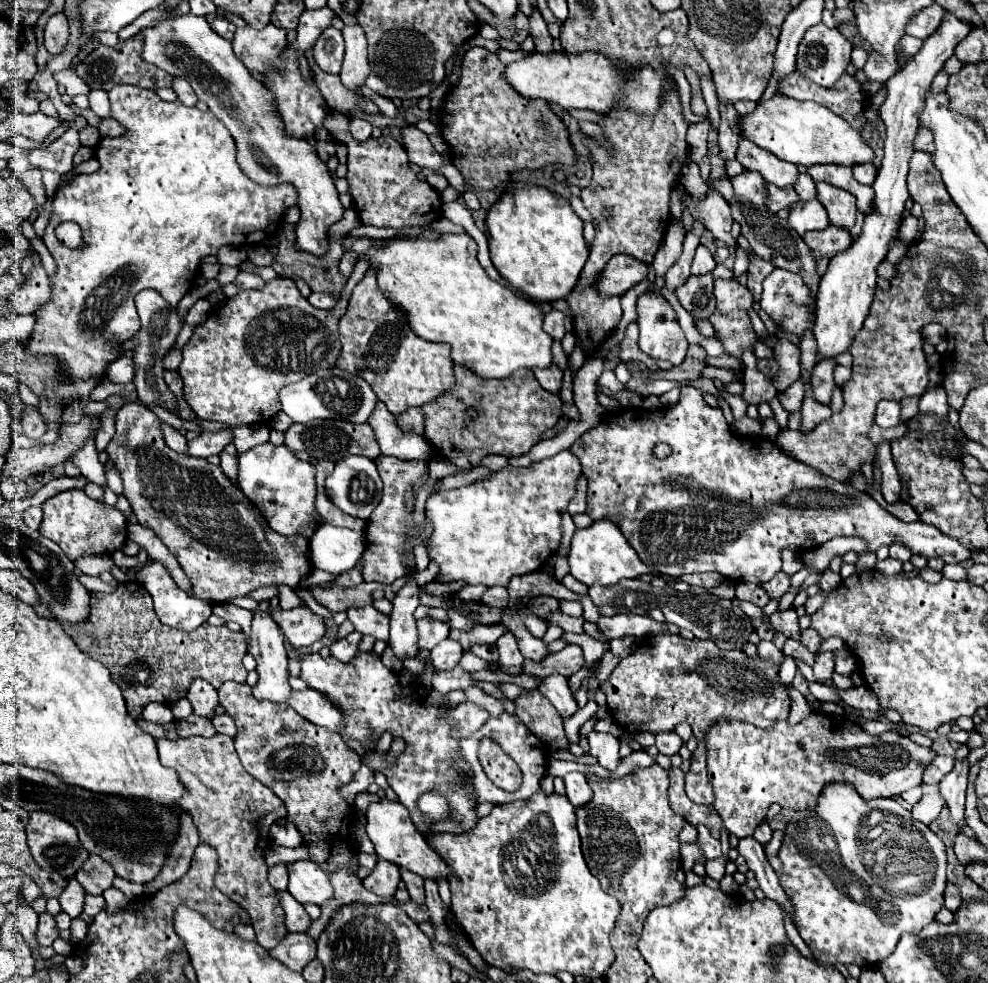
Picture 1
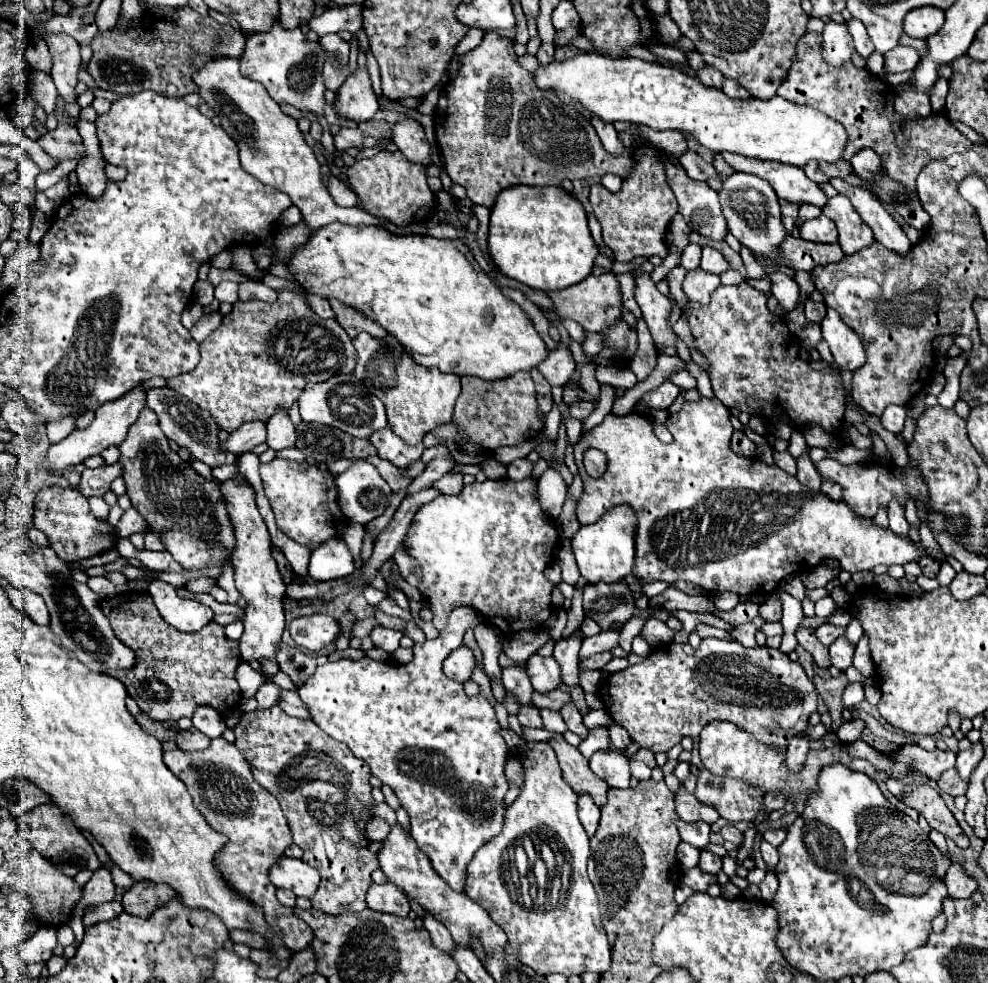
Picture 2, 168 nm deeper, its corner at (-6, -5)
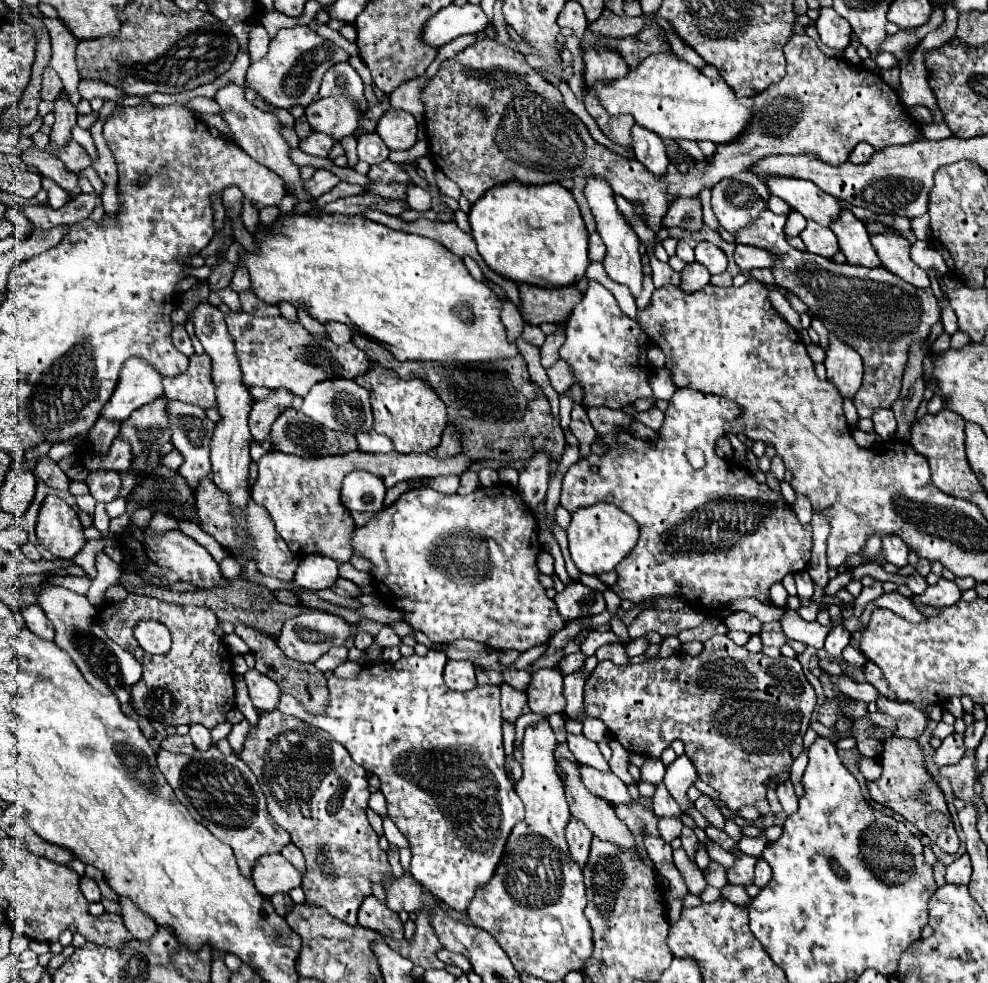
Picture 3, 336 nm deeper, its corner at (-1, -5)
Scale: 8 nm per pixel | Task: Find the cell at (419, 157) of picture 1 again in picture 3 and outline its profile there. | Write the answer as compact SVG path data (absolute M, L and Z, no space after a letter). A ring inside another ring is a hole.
M388 109L378 121L376 133L382 137L388 149L408 151L416 143L416 119L406 111Z

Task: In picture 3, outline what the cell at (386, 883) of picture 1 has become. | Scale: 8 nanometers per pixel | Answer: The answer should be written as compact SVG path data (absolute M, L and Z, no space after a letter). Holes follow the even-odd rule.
M368 895L362 901L362 905L358 909L358 923L362 927L370 927L374 931L380 931L382 935L392 937L392 939L404 937L404 927L402 927L398 913L390 911L386 907L386 903L378 901L374 895Z

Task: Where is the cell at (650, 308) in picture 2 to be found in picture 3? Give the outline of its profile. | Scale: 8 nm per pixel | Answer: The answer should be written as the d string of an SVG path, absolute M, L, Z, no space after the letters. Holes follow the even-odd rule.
M588 179L586 185L586 199L588 205L596 217L596 227L598 233L602 235L602 241L606 245L606 257L604 257L604 269L608 273L610 279L614 279L616 283L622 283L630 289L630 293L634 297L640 295L642 291L642 281L644 281L644 273L642 273L642 263L640 263L640 253L638 253L638 235L634 233L634 229L624 221L624 217L618 213L616 203L614 203L614 191L610 189L610 185L606 181L600 179Z

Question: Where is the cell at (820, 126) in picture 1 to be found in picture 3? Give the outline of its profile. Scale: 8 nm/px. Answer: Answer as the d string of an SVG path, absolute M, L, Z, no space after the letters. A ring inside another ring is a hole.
M652 53L636 69L628 69L626 77L596 81L592 91L610 115L632 115L640 127L670 141L690 139L726 145L736 141L754 117L752 97L734 95L726 81L708 79L674 53Z

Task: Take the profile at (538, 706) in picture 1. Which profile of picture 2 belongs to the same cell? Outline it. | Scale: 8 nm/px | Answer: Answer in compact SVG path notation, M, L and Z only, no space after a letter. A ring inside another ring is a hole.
M557 735L553 741L549 741L551 747L557 753L559 765L563 769L563 779L571 785L571 789L581 795L591 795L593 803L597 807L603 807L603 803L607 801L607 789L609 785L603 783L603 779L595 777L595 773L589 769L587 759L579 753L579 749L571 747L563 735Z

